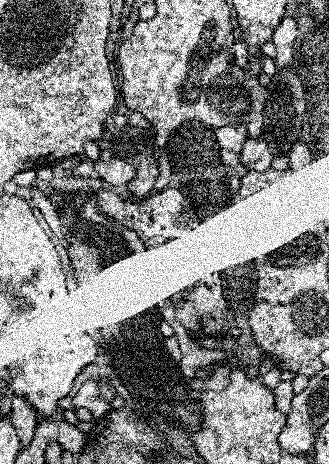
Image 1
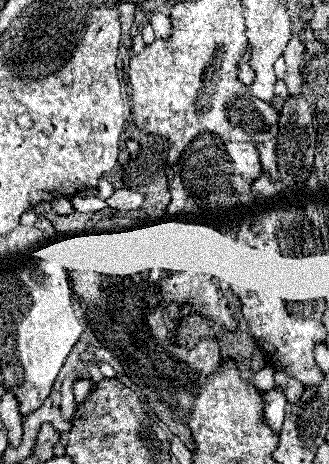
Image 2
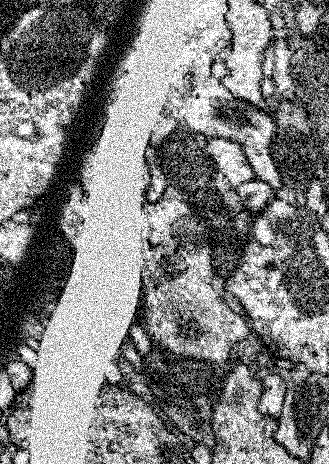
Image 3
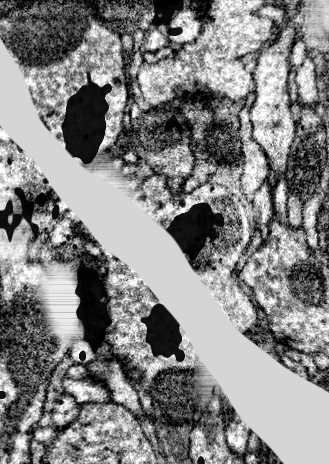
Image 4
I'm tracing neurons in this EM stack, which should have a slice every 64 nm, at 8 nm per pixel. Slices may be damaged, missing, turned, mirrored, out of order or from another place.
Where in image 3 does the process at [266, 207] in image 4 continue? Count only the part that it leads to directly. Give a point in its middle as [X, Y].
[256, 194]

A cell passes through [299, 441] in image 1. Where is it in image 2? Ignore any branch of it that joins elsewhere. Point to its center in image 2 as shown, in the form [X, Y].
[304, 430]

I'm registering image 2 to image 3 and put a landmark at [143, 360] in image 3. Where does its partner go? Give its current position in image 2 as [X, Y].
[135, 359]

